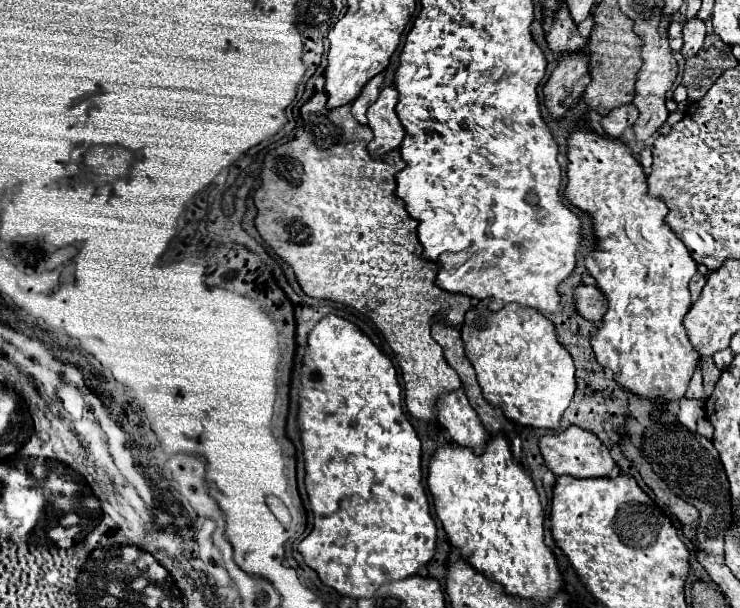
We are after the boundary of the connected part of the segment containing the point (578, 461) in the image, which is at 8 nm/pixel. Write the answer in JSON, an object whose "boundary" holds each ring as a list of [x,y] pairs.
{"boundary":[[[570,425],[560,435],[544,435],[540,437],[538,445],[546,465],[554,471],[554,475],[572,475],[578,479],[586,479],[586,477],[606,477],[614,469],[614,461],[604,443],[598,439],[598,435],[578,425]]]}

